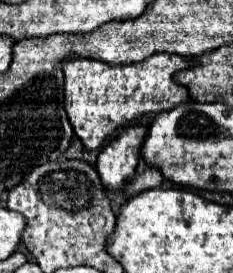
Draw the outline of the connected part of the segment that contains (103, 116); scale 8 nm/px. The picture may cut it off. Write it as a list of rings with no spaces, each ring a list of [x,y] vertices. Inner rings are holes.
[[[152,55],[130,65],[106,65],[94,59],[72,59],[64,63],[64,107],[74,133],[86,149],[96,151],[106,137],[126,123],[180,105],[188,99],[186,87],[174,83],[172,75],[190,65],[192,59],[180,55]]]

